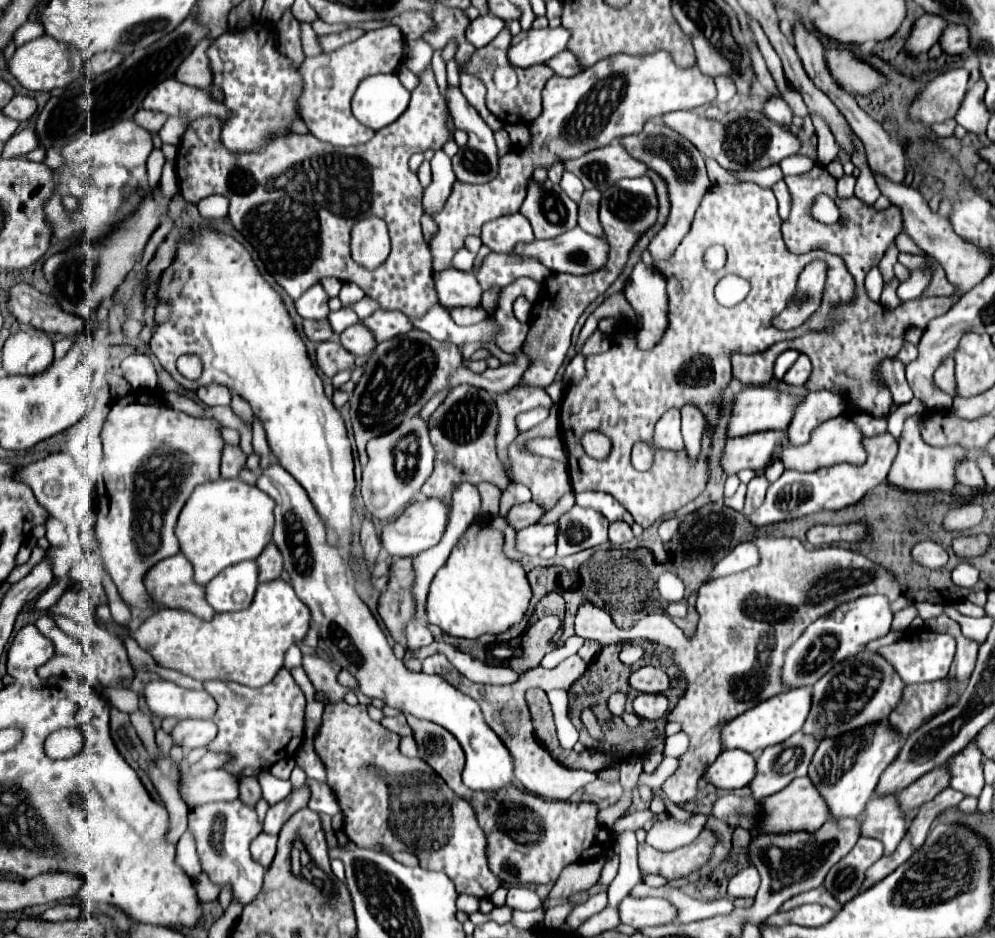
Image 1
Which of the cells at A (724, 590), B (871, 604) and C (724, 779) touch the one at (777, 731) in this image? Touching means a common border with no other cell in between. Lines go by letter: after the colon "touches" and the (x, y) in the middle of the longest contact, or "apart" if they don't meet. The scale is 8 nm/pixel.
A: touches (744, 712)
B: touches (798, 686)
C: touches (741, 749)

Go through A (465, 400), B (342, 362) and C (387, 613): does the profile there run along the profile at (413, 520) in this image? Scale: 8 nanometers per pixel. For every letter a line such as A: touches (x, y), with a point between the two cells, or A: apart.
A: touches (435, 497)
B: apart
C: touches (402, 557)

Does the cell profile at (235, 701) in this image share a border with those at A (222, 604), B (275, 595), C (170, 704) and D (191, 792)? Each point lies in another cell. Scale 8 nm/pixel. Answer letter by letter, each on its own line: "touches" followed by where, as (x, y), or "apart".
A: apart
B: touches (243, 684)
C: touches (214, 700)
D: touches (230, 772)

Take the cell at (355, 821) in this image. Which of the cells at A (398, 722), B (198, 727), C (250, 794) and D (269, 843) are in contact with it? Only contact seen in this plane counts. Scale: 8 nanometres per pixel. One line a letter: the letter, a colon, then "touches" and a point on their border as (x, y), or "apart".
A: touches (389, 729)
B: apart
C: apart
D: apart

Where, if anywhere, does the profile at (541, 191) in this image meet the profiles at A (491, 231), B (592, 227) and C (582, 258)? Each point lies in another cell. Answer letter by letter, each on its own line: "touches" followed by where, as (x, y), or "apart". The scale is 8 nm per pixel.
A: touches (529, 223)
B: touches (577, 214)
C: touches (556, 236)

